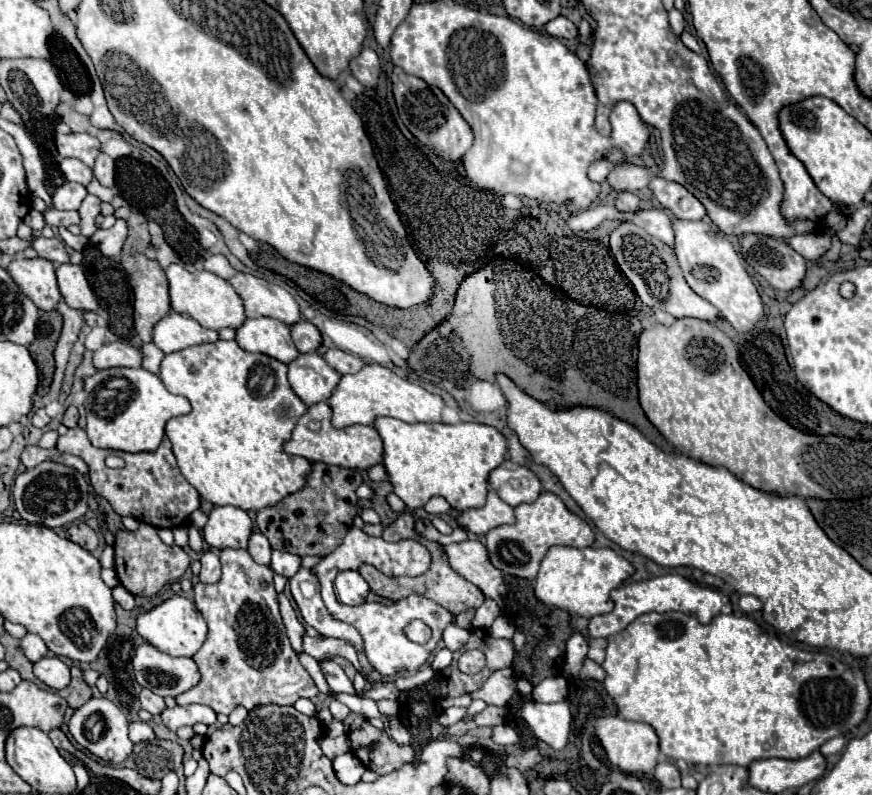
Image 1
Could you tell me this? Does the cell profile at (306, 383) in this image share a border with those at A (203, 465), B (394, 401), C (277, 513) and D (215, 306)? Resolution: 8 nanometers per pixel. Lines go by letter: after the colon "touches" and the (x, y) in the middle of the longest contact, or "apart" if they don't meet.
A: touches (292, 388)
B: touches (334, 388)
C: apart
D: apart

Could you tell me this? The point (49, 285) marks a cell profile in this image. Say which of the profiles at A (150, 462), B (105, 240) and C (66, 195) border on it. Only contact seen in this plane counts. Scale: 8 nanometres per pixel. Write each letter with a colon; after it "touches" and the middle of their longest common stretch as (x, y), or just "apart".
A: apart
B: apart
C: apart

